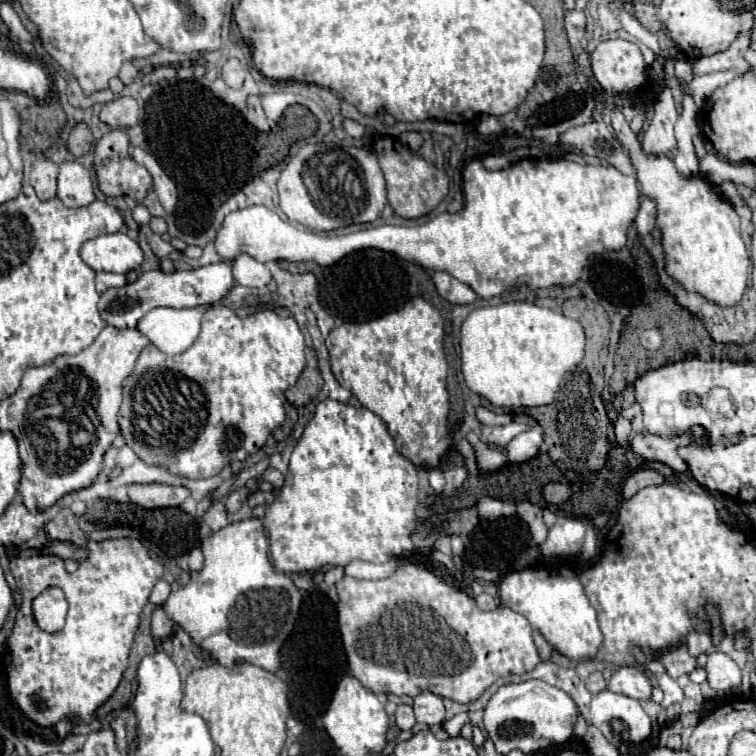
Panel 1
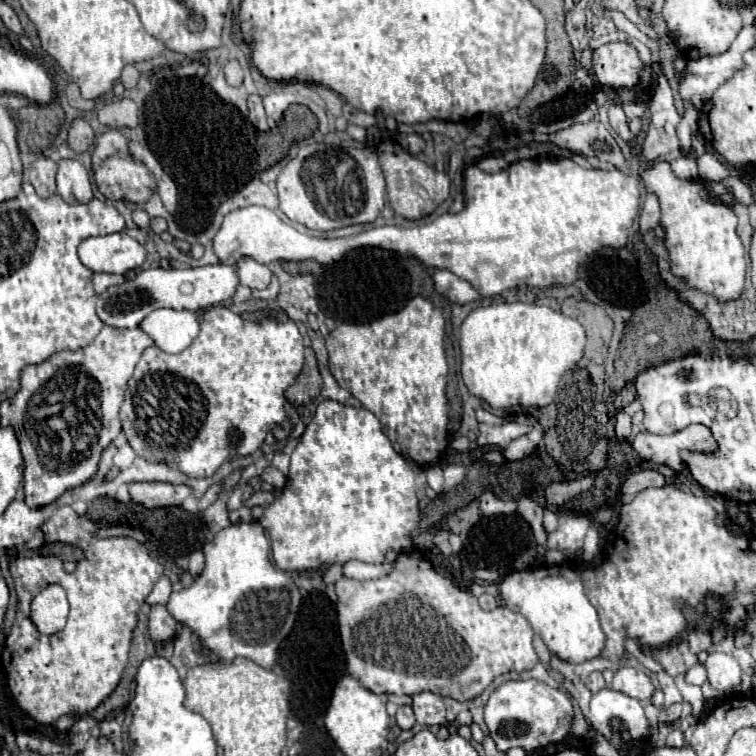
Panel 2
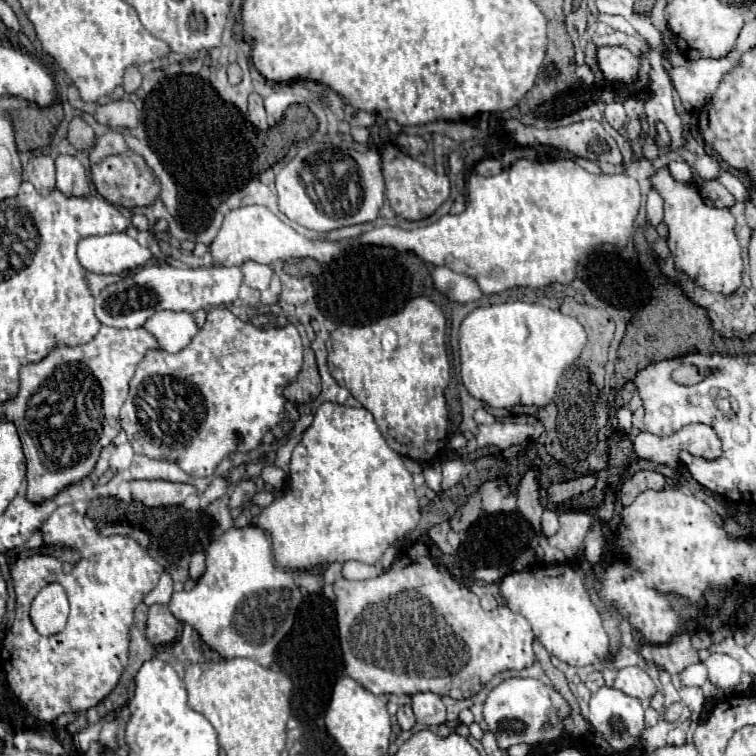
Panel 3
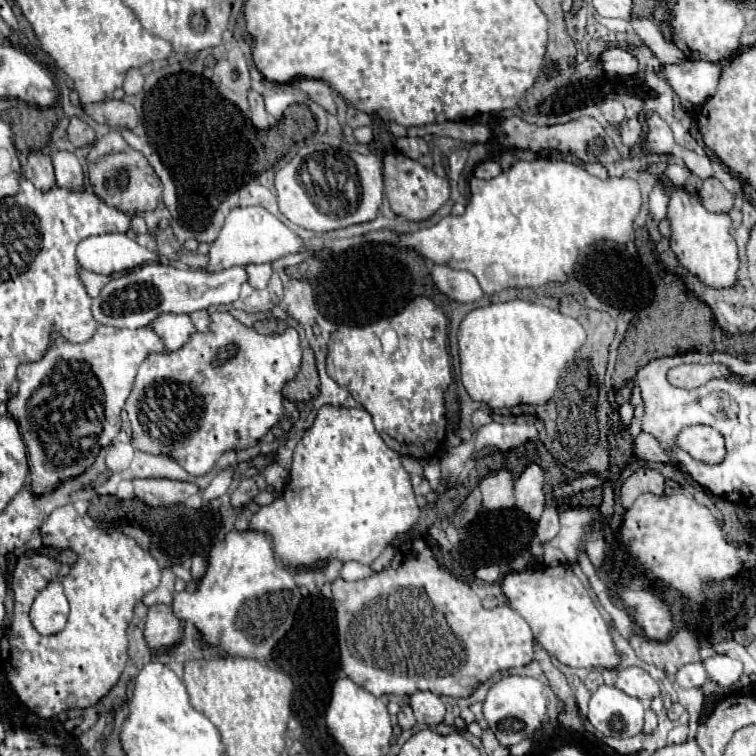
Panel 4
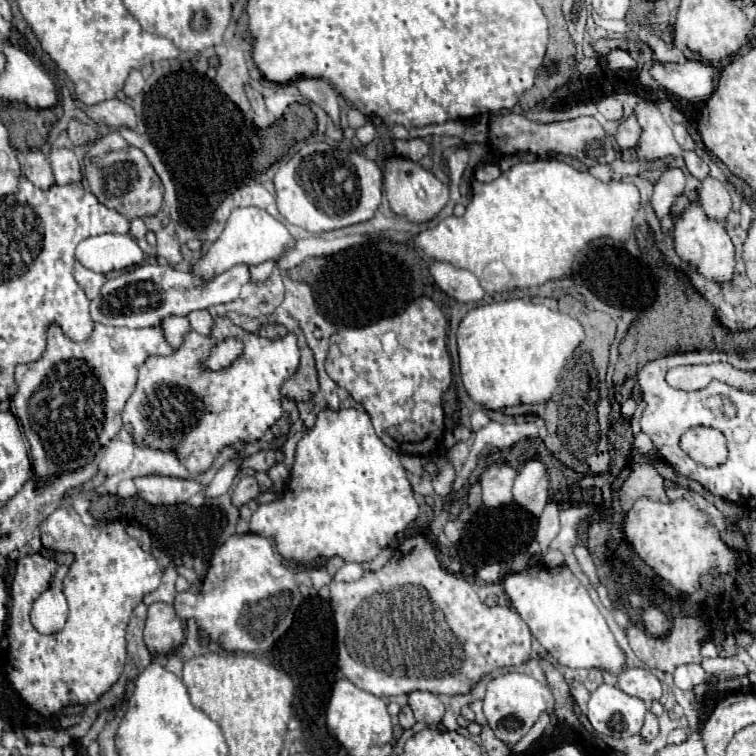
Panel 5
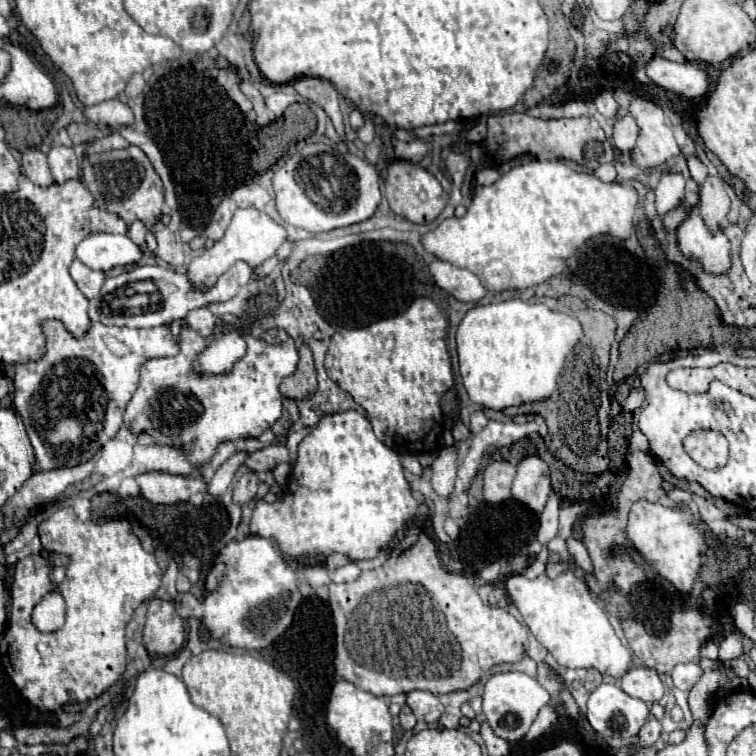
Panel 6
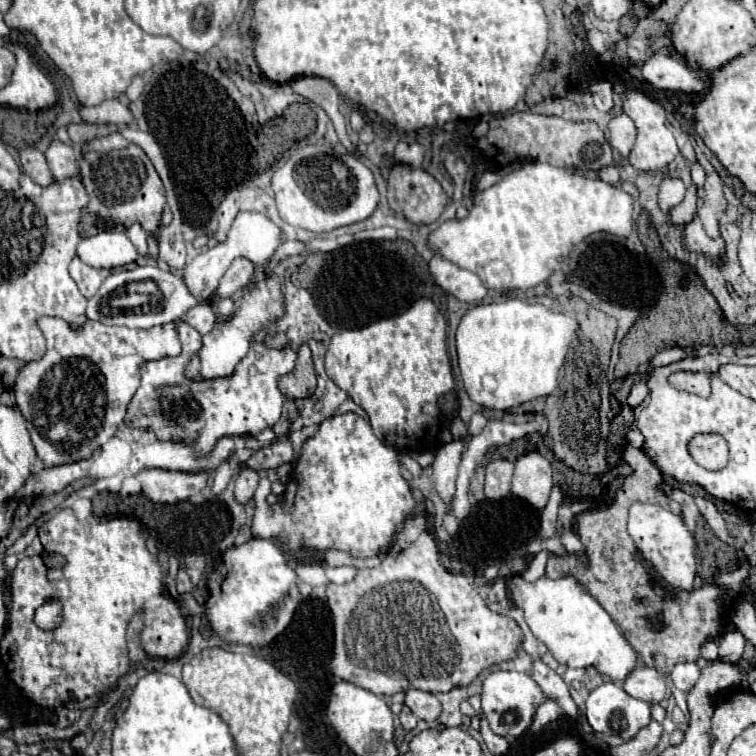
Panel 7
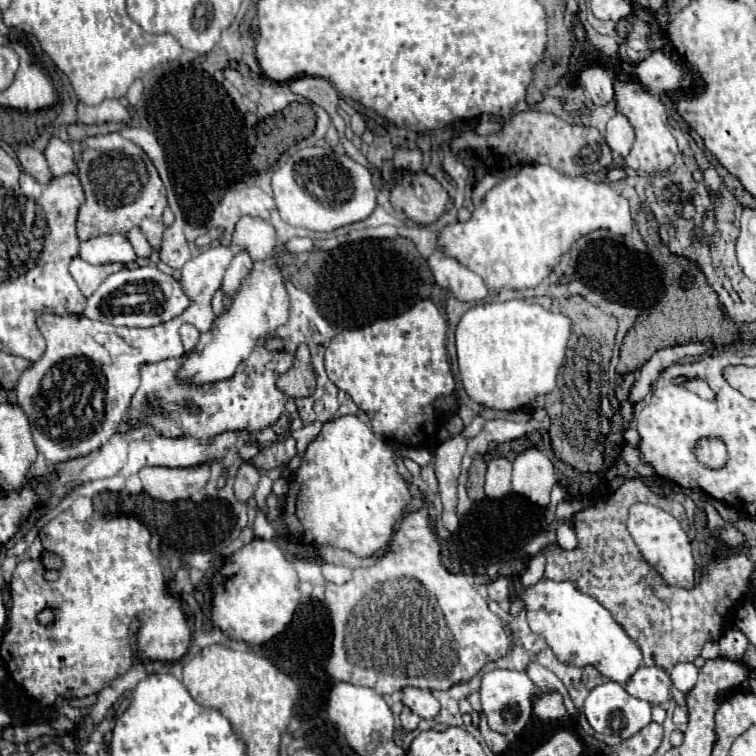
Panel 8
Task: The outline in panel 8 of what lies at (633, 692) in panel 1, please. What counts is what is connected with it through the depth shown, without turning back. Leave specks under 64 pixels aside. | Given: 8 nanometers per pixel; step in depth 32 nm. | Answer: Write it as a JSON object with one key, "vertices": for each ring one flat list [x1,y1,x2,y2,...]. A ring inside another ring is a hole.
{"vertices":[[640,666,630,680,624,684,626,692,634,698,646,700,652,706,662,704,670,698,670,688,672,688,672,680,670,676,656,666]]}

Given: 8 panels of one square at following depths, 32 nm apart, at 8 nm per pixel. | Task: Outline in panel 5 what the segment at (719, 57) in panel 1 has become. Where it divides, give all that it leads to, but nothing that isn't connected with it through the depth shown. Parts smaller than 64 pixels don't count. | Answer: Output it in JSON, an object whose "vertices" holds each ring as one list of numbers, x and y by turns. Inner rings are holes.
{"vertices":[[688,60,686,64,654,64,650,74,670,92,688,103,708,100,716,88,716,68,706,62]]}

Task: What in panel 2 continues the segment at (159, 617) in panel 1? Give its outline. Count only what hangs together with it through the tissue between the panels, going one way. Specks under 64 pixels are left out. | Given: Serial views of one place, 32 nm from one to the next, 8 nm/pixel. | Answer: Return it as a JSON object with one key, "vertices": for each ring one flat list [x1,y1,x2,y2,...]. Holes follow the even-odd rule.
{"vertices":[[152,606,148,630,150,630,150,638,154,642,172,640,176,636,176,628,178,628,178,622,168,614,168,610,164,606]]}

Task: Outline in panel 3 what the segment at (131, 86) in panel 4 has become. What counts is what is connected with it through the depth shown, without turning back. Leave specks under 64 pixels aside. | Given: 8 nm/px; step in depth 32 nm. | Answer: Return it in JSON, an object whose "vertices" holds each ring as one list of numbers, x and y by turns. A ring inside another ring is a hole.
{"vertices":[[134,66,126,68,124,70,124,82,122,82,124,90,126,92,134,92,134,90,140,88,140,84,142,84,142,74,138,72,138,68,134,68]]}

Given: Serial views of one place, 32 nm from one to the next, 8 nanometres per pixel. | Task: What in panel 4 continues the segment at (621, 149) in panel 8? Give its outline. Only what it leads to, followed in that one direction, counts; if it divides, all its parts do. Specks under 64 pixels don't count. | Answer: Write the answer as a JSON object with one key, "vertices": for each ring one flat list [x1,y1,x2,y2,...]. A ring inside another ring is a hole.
{"vertices":[[630,118,624,122,624,128,620,130,620,136,622,136,622,142,626,146,632,146,640,140,640,134,642,134,642,126,638,122,638,118]]}

